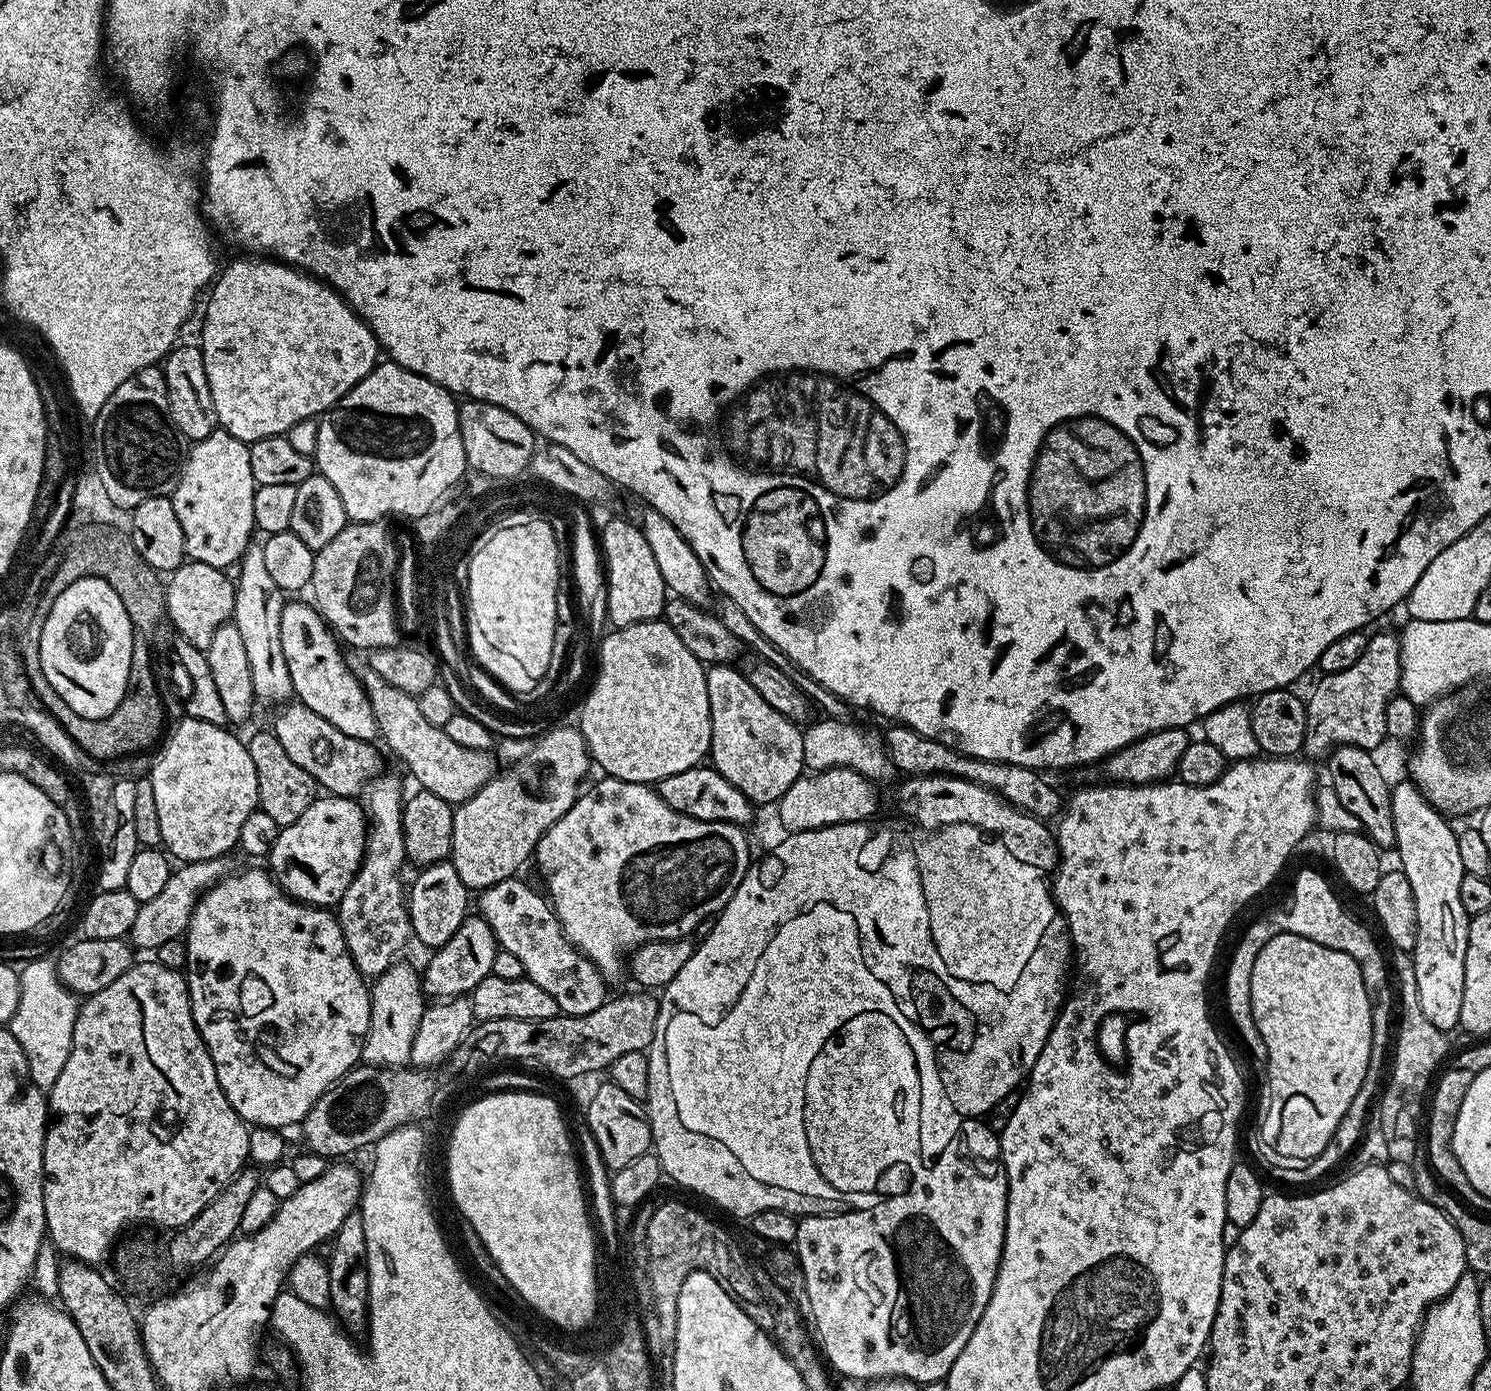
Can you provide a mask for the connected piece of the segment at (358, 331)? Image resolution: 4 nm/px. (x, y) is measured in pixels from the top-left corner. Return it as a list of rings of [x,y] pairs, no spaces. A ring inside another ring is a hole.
[[[244,258],[248,260],[232,260],[228,265],[219,269],[214,283],[211,285],[212,297],[208,300],[208,309],[204,312],[204,333],[198,339],[199,347],[206,362],[206,378],[210,382],[210,394],[214,398],[214,410],[219,427],[229,432],[234,438],[245,442],[261,440],[267,436],[282,436],[298,422],[319,417],[333,408],[345,394],[350,391],[366,374],[370,374],[378,363],[378,345],[376,336],[361,316],[356,315],[352,305],[331,288],[323,280],[318,280],[306,272],[293,268],[290,264],[281,264],[271,258]]]

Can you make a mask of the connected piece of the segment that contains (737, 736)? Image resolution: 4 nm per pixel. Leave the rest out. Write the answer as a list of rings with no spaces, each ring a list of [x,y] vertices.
[[[713,664],[706,671],[712,723],[710,764],[730,786],[742,790],[753,805],[777,803],[805,771],[804,733],[768,705],[738,669],[731,664]]]

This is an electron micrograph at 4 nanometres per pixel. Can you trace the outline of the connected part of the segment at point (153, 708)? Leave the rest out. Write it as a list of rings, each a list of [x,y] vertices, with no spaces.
[[[35,618],[29,622],[28,627],[23,629],[22,636],[24,637],[20,640],[20,648],[18,647],[18,655],[23,660],[25,673],[35,690],[35,699],[64,728],[80,752],[91,757],[93,761],[115,762],[124,756],[147,753],[152,748],[151,744],[156,739],[158,739],[157,741],[161,739],[160,731],[163,730],[164,724],[166,725],[164,700],[159,696],[154,672],[151,669],[152,656],[149,641],[144,638],[133,639],[126,694],[122,698],[122,702],[118,702],[114,714],[95,720],[94,718],[82,718],[82,714],[74,714],[74,710],[70,710],[70,706],[66,706],[66,702],[62,702],[58,690],[47,687],[46,674],[42,674],[42,658],[40,657],[40,626],[39,619]]]

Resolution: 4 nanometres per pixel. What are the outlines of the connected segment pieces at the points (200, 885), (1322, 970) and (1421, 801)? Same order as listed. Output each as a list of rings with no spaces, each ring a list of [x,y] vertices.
[[[221,858],[219,860],[194,860],[181,863],[173,871],[170,882],[166,882],[166,887],[156,897],[150,898],[150,902],[140,906],[138,918],[134,918],[134,926],[130,933],[131,943],[137,949],[155,950],[170,939],[183,937],[187,933],[188,923],[193,910],[196,908],[196,901],[212,885],[229,875],[228,862],[227,859]]]
[[[1283,932],[1254,958],[1250,1006],[1268,1055],[1268,1109],[1260,1136],[1292,1162],[1319,1156],[1366,1078],[1372,1049],[1369,985],[1350,954]]]
[[[1411,782],[1395,785],[1392,788],[1392,821],[1394,822],[1394,830],[1396,831],[1395,851],[1400,851],[1400,860],[1402,863],[1402,871],[1406,874],[1406,878],[1410,878],[1410,886],[1414,890],[1414,902],[1418,906],[1418,942],[1416,943],[1416,951],[1412,957],[1414,962],[1414,970],[1416,971],[1416,981],[1418,982],[1418,1002],[1422,1006],[1422,1014],[1426,1014],[1426,1018],[1430,1018],[1430,1022],[1434,1022],[1434,1026],[1438,1026],[1438,1030],[1442,1030],[1446,1034],[1452,1034],[1460,1028],[1460,1015],[1462,1014],[1462,990],[1464,989],[1464,971],[1466,970],[1466,946],[1468,945],[1468,921],[1469,917],[1462,910],[1462,902],[1458,899],[1458,885],[1461,884],[1464,877],[1464,867],[1462,866],[1462,857],[1458,855],[1458,842],[1456,841],[1457,833],[1452,832],[1452,828],[1447,824],[1449,821],[1437,809],[1433,808],[1419,788]]]

